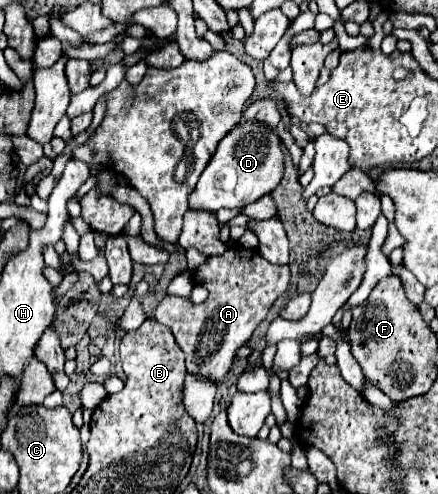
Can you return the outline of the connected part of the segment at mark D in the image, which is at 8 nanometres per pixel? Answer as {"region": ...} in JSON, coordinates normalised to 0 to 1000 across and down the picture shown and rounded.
{"region":[[[553,243],[498,291],[489,320],[461,348],[461,360],[452,364],[447,381],[434,389],[429,417],[438,425],[475,425],[475,429],[566,417],[589,401],[598,401],[603,393],[616,393],[635,377],[648,352],[644,328],[648,312],[639,304],[639,279],[630,275],[630,267],[589,247]]]}

